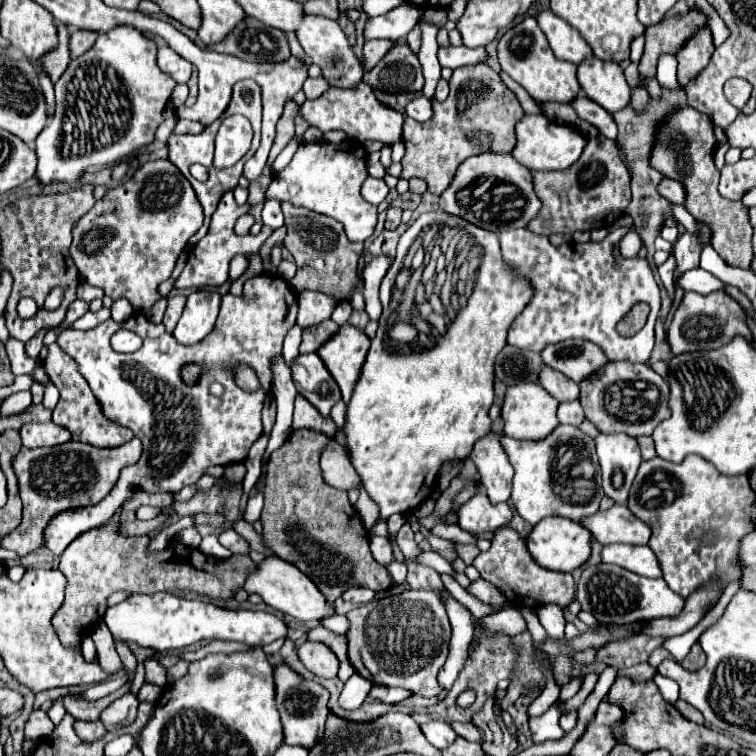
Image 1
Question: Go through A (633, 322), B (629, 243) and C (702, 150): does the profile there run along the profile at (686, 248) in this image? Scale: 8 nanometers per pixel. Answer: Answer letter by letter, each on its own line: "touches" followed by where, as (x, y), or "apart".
A: apart
B: apart
C: touches (710, 229)

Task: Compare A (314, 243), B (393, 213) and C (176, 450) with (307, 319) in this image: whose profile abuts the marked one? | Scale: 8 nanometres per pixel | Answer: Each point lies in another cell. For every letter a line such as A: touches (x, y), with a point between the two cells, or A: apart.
A: touches (320, 291)
B: apart
C: touches (297, 308)

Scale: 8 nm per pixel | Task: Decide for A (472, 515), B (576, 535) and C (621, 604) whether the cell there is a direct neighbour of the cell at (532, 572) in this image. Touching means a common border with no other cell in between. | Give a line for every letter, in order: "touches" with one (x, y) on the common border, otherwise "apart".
A: touches (500, 527)
B: touches (540, 564)
C: touches (575, 590)

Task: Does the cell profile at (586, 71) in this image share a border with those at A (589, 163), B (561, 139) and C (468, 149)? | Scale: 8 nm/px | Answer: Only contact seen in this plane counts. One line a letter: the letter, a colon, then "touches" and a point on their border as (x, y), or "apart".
A: apart
B: apart
C: apart

